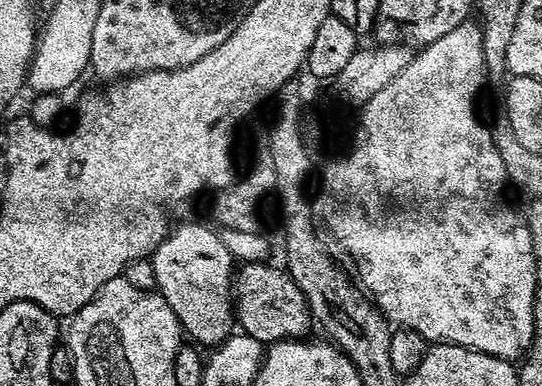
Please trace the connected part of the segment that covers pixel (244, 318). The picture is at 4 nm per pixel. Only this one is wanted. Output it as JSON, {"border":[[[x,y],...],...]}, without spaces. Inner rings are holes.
{"border":[[[247,261],[237,270],[232,285],[237,324],[241,332],[263,343],[305,338],[312,326],[312,314],[306,296],[285,268],[278,266],[277,269],[270,264],[266,261]]]}

